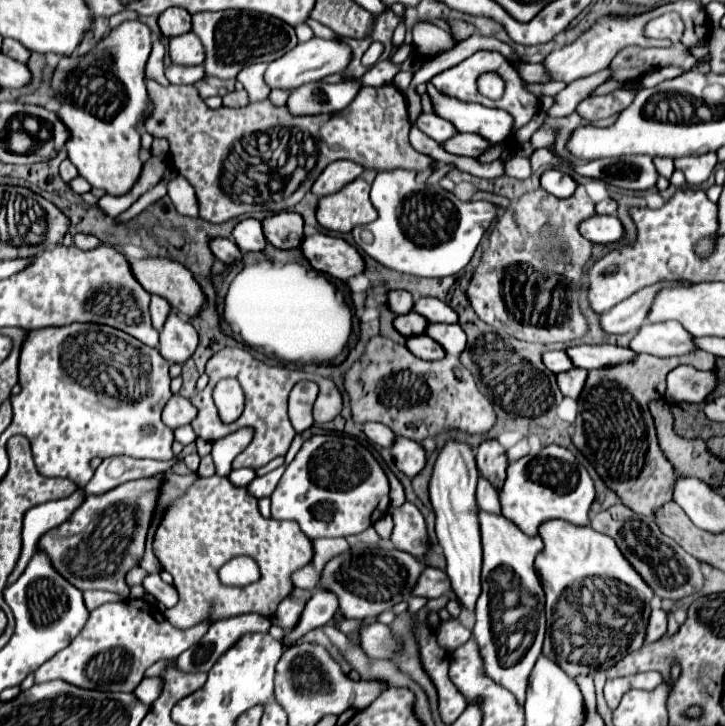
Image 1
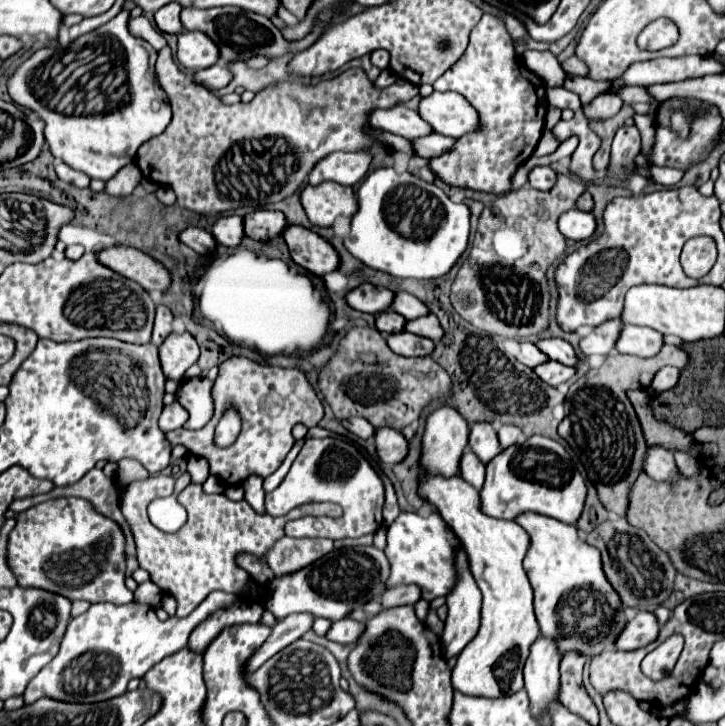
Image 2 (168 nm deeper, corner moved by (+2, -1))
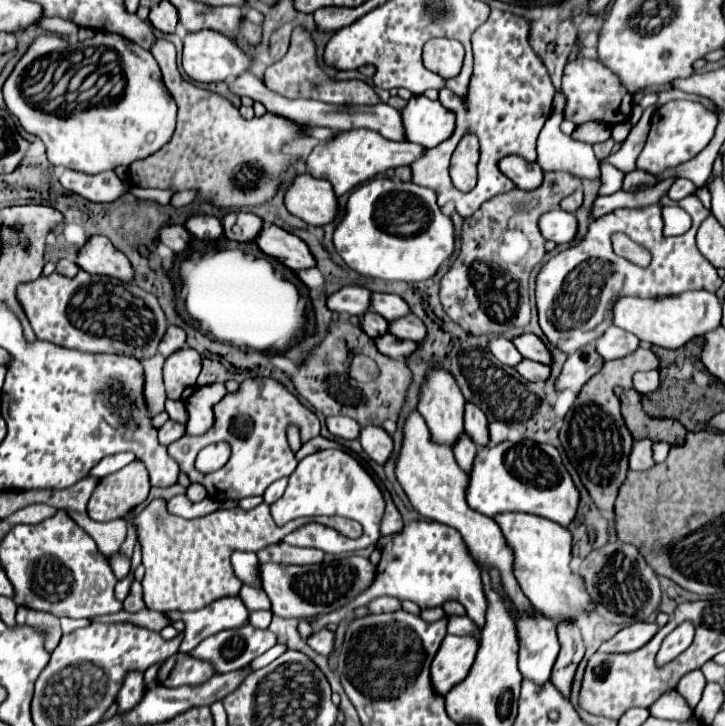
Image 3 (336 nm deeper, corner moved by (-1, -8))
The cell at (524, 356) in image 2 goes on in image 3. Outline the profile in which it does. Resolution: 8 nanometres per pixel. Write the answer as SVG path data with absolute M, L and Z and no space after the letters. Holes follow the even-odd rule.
M498 337L498 339L492 339L490 341L490 351L492 355L504 363L504 365L510 365L510 367L516 367L518 363L524 361L524 357L520 355L520 351L514 347L512 341L504 339L504 337Z

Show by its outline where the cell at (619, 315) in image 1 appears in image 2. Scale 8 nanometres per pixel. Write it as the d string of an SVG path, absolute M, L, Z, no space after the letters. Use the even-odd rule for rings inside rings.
M615 318L615 320L609 320L607 324L601 324L597 328L591 330L589 336L585 336L581 342L579 342L579 350L581 354L585 356L607 356L611 352L611 348L615 346L617 342L617 336L621 332L621 320Z

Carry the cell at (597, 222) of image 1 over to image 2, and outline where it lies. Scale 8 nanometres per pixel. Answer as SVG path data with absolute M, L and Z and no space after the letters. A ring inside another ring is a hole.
M577 208L565 212L557 220L559 232L569 240L585 240L595 232L595 218L591 212L581 212Z

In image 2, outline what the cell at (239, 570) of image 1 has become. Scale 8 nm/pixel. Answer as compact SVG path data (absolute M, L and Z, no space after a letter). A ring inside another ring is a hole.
M213 592L189 616L173 616L165 622L157 618L151 606L139 602L129 602L123 606L109 602L91 604L85 614L69 622L57 656L29 682L25 702L33 704L41 696L49 696L53 700L67 700L73 704L95 704L121 696L131 678L143 678L151 666L185 648L191 630L201 620L217 608L233 604L235 600L237 598L233 594Z

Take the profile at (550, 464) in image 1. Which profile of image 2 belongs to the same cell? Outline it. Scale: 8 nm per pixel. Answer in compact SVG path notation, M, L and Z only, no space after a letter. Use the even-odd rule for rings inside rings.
M531 436L523 444L503 448L489 464L485 464L485 482L479 492L481 512L493 518L515 520L521 512L537 512L557 518L565 524L575 524L585 504L585 482L575 470L567 450L547 438Z

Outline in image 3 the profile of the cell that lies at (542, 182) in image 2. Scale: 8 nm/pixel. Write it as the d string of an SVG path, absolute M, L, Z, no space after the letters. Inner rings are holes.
M508 155L498 163L498 167L504 175L508 175L516 183L518 189L532 191L542 185L544 171L540 169L538 163L528 163L524 159L520 159L518 155Z

